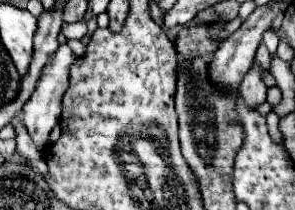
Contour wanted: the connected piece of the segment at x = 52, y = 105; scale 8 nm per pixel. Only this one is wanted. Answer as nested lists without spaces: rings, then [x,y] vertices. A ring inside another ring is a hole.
[[[67,44],[59,45],[55,55],[53,55],[51,65],[47,65],[41,71],[41,79],[37,83],[35,93],[31,95],[31,99],[23,107],[23,123],[25,123],[25,127],[29,131],[33,131],[33,141],[35,141],[39,151],[47,147],[49,133],[59,123],[59,117],[61,117],[61,97],[63,97],[63,93],[65,93],[65,89],[69,85],[69,65],[73,61],[75,61],[75,53],[69,49],[69,46]]]

